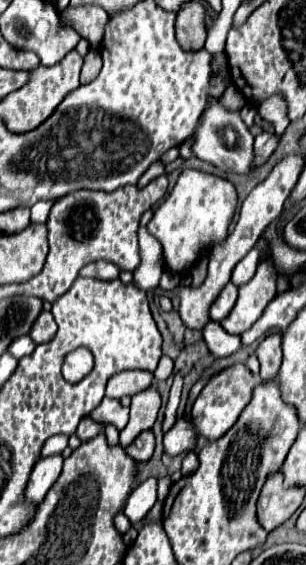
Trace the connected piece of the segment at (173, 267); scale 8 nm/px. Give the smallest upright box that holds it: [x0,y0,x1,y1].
[148,170,236,274]

